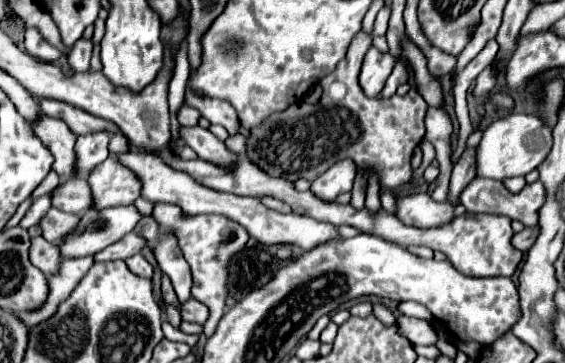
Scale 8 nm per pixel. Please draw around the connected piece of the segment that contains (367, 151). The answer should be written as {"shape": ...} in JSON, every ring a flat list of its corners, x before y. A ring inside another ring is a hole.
{"shape":[[358,32,346,52,346,58,332,74,322,80,322,98,314,104,300,102,288,106,284,112,274,112,256,128,250,130,246,140,246,158,268,176,280,176,290,182,304,178,314,182,338,158,352,158,358,166,368,164,370,172,380,170,382,186,396,188,412,178,412,150,424,138,424,116,428,104,412,88,406,96,392,96,388,100,366,98,358,86,358,70,362,58,370,48,372,38],[334,86,342,86,342,94,334,94]]}

